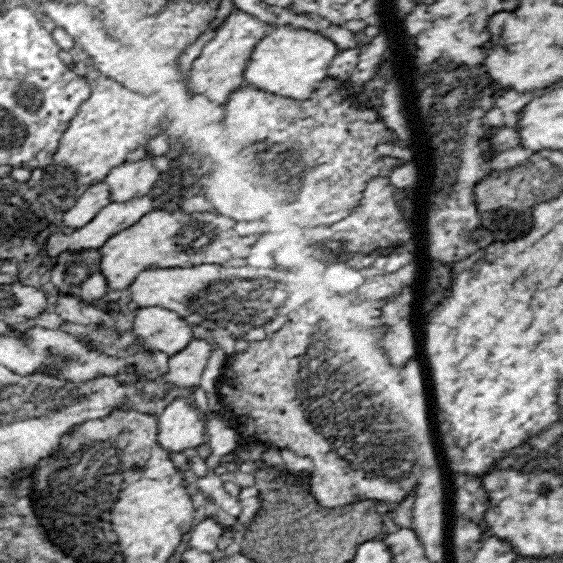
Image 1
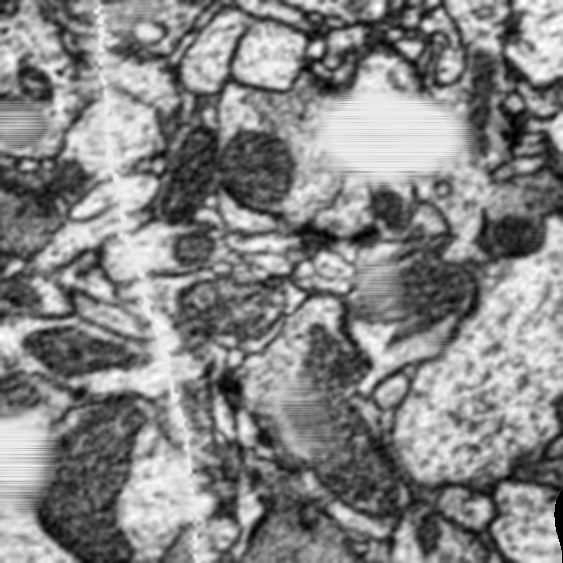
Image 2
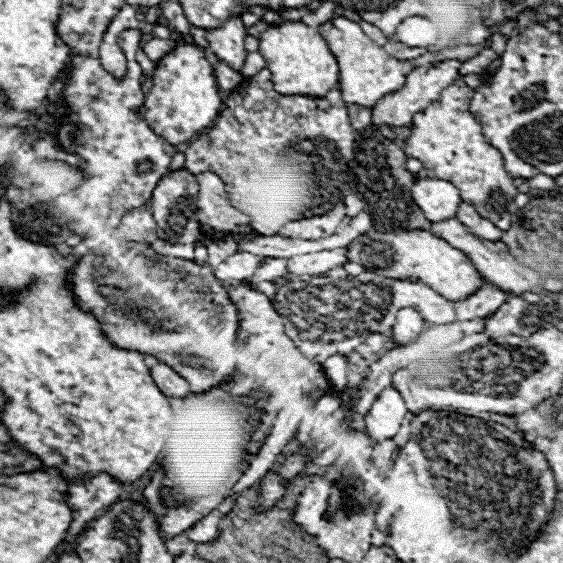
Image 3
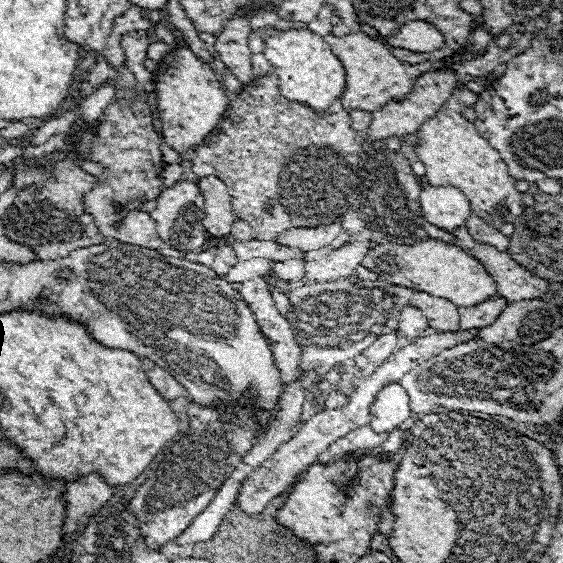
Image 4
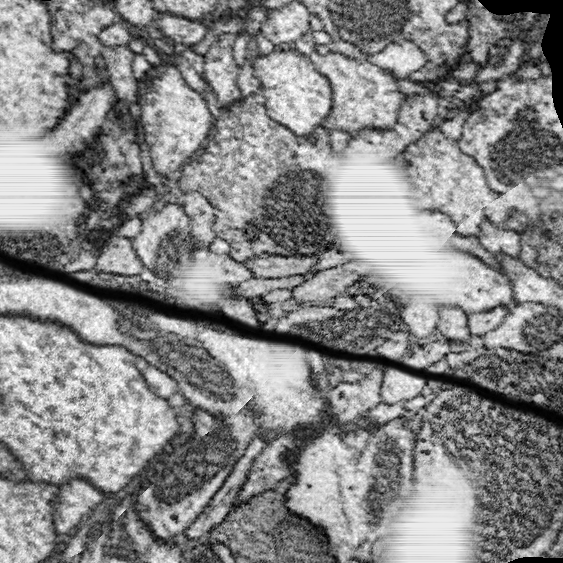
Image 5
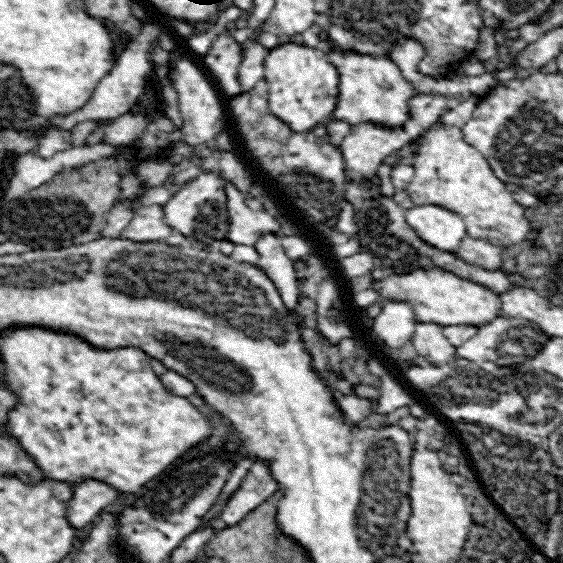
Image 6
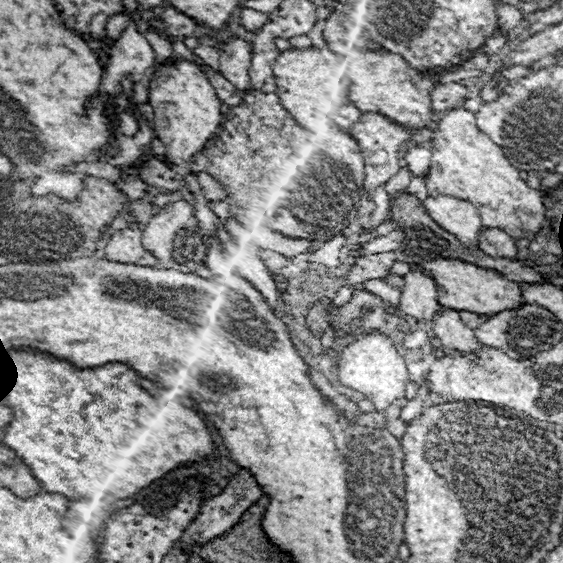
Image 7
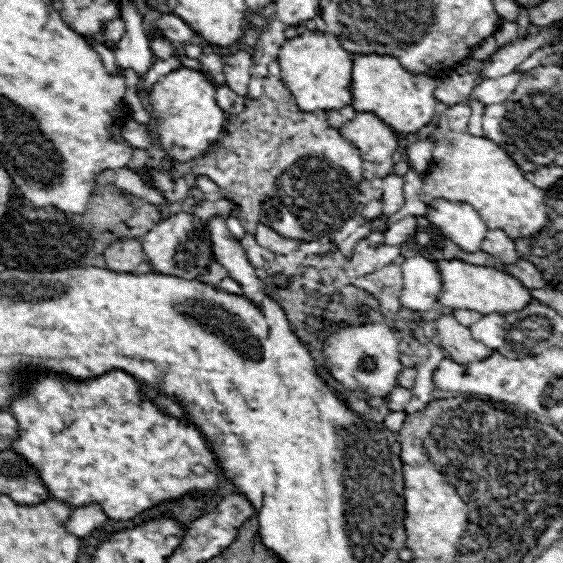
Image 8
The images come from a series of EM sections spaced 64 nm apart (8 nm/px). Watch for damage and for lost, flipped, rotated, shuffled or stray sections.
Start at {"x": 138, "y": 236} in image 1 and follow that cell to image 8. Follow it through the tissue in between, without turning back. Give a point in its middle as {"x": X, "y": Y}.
{"x": 464, "y": 286}

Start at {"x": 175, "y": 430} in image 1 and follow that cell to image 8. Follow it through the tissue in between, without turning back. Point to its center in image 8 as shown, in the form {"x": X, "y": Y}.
{"x": 365, "y": 359}

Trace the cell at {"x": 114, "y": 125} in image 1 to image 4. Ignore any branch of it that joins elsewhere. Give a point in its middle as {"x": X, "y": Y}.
{"x": 455, "y": 155}

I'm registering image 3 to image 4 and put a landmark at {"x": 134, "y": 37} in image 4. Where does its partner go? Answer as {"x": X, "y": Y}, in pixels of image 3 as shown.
{"x": 129, "y": 33}

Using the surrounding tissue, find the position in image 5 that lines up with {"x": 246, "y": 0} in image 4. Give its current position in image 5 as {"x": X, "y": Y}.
{"x": 232, "y": 17}

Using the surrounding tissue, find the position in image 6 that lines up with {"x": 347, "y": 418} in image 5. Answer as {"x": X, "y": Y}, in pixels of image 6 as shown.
{"x": 346, "y": 430}

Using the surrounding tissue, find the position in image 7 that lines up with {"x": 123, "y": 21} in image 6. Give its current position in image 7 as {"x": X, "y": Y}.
{"x": 101, "y": 41}

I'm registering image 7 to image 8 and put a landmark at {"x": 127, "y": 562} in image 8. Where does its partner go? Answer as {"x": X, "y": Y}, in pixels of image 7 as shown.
{"x": 131, "y": 545}

